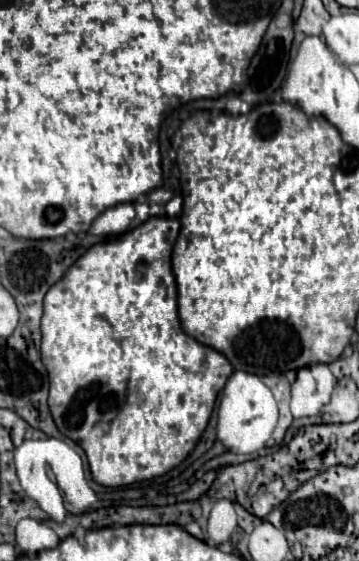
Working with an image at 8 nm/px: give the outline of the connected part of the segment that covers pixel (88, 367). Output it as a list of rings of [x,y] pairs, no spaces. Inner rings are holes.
[[[150,217],[148,221],[144,221],[140,227],[132,229],[132,231],[126,231],[114,239],[92,245],[78,261],[72,263],[72,267],[66,271],[66,275],[56,285],[52,285],[44,297],[40,351],[42,351],[42,363],[44,363],[44,367],[48,371],[48,379],[50,379],[48,407],[50,407],[50,413],[52,413],[52,419],[54,419],[58,431],[62,435],[70,437],[72,441],[76,441],[84,449],[92,479],[98,485],[106,485],[106,487],[132,485],[132,483],[140,483],[140,481],[164,475],[170,469],[174,469],[176,465],[180,465],[186,459],[186,455],[194,449],[194,445],[198,443],[198,439],[200,439],[202,431],[206,429],[208,419],[212,415],[216,395],[218,395],[218,391],[222,391],[226,379],[232,375],[232,365],[228,363],[228,359],[224,359],[224,355],[220,355],[220,351],[196,343],[196,339],[186,335],[180,327],[178,303],[176,303],[178,291],[176,291],[174,273],[172,273],[172,247],[174,247],[178,233],[180,233],[178,219]]]

